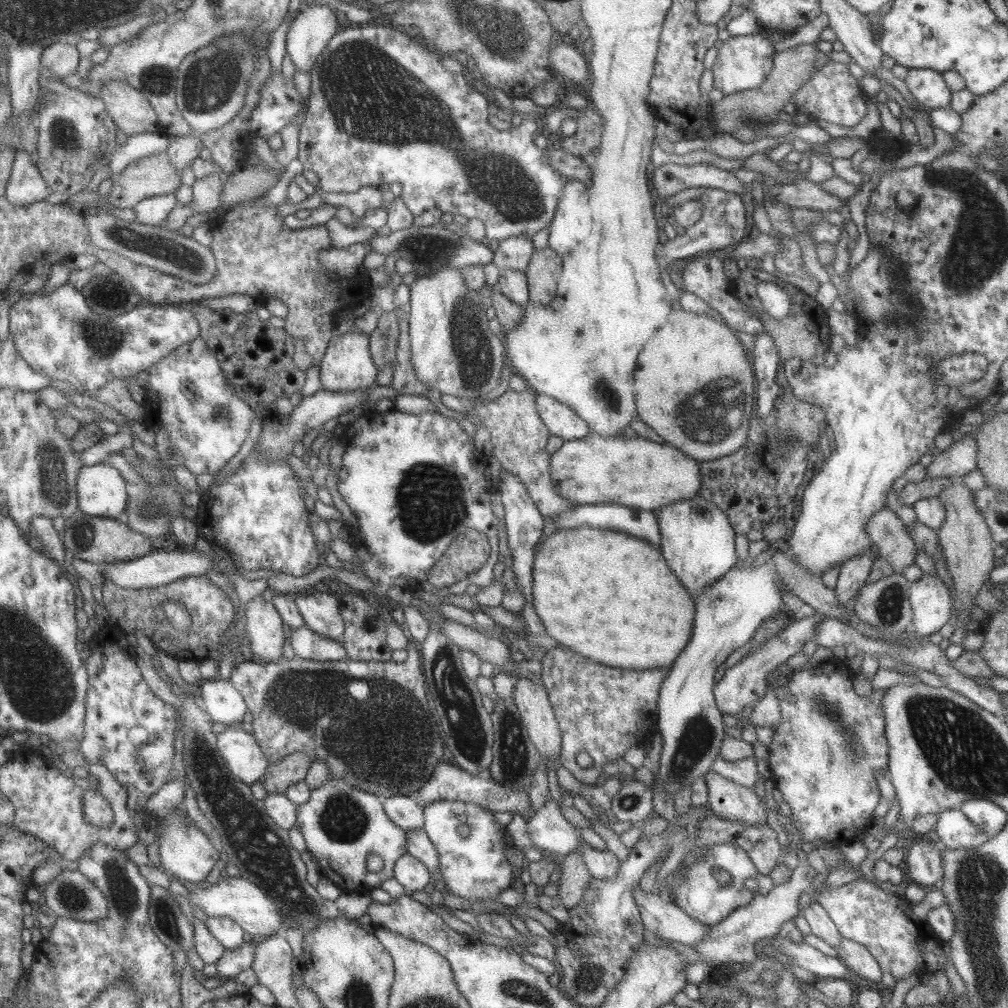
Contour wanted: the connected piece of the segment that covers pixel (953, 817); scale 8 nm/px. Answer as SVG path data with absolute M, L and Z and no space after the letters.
M945 809L937 813L934 832L950 849L973 850L982 845L989 836L978 830L959 809Z

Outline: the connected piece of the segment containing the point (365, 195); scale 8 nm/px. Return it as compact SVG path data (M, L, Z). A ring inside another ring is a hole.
M361 186L355 192L321 193L322 204L347 208L355 218L363 217L365 210L385 207L381 191L375 186Z

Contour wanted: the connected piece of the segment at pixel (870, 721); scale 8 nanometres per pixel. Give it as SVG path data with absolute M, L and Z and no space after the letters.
M826 662L818 674L805 676L805 674L795 673L789 678L787 685L779 687L776 690L776 697L779 699L781 709L781 720L780 724L772 727L772 742L768 746L769 756L765 760L768 762L774 786L779 789L783 801L785 801L790 808L791 817L789 821L791 826L801 835L801 840L805 845L808 845L818 838L829 843L838 843L840 836L842 837L844 833L849 835L851 832L853 832L852 838L854 839L855 831L867 826L867 822L871 820L873 810L875 810L876 804L881 797L873 775L877 771L883 772L882 768L886 767L887 759L889 759L889 747L887 747L887 741L885 741L884 716L880 701L885 690L872 691L868 697L859 697L854 693L852 688L853 678L849 678L849 676L839 676L839 674L833 676L833 674L835 674L835 668L833 668L829 662Z

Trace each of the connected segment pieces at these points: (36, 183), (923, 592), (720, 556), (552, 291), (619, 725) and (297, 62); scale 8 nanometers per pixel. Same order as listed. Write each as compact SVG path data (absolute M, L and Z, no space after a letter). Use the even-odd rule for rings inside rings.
M17 150L12 178L9 180L9 202L13 206L29 206L33 202L45 201L51 193L30 156Z
M923 572L919 579L910 583L908 600L913 614L911 624L917 637L928 637L949 622L952 614L950 593L937 575Z
M698 494L693 498L662 506L655 513L660 532L660 553L695 602L706 586L721 578L737 562L733 549L736 532L731 528L725 514Z
M549 247L535 250L525 269L528 300L548 306L557 292L562 272L562 258Z
M560 648L545 651L541 659L542 672L539 678L561 731L561 752L559 752L558 762L581 783L594 785L603 774L603 766L607 762L623 758L626 752L637 744L644 746L646 738L652 734L659 688L667 670L627 670L604 666L582 658L571 649ZM578 752L587 753L593 765L589 768L579 767L575 763L575 756Z
M307 5L290 22L286 34L286 54L296 72L307 72L327 41L336 33L334 5Z

